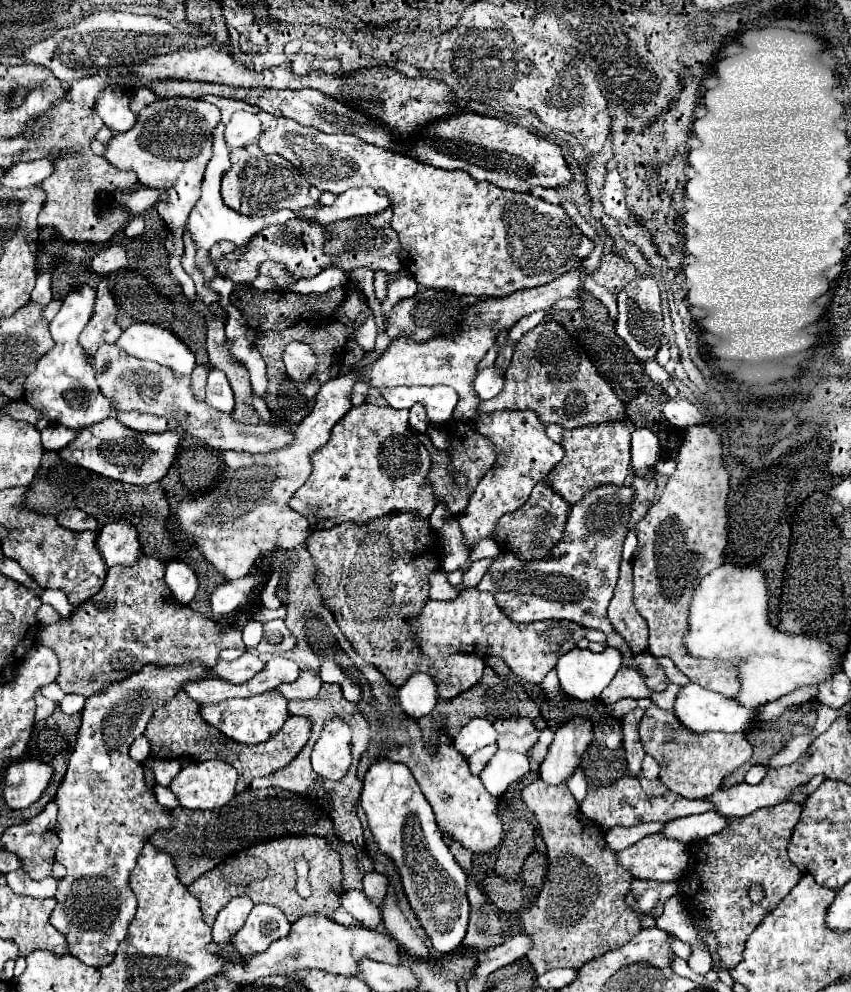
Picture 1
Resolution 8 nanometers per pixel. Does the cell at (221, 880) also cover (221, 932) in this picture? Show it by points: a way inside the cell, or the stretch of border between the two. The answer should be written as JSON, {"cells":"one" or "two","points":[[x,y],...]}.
{"cells":"two","points":[[212,926],[217,913],[231,899],[238,896],[247,896],[254,904]]}

